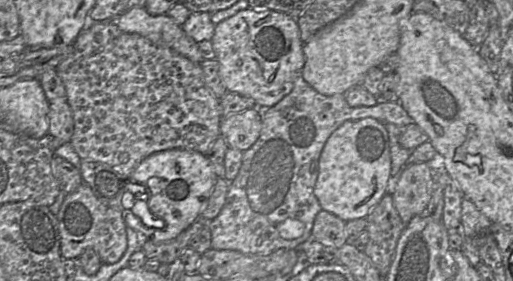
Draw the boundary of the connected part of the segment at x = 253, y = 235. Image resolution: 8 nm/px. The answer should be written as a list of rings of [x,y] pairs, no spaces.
[[[300,75],[292,91],[262,115],[262,128],[255,143],[243,151],[242,164],[235,179],[229,183],[225,203],[207,227],[211,233],[211,248],[235,250],[244,254],[268,255],[279,249],[294,249],[311,240],[316,215],[322,210],[314,195],[319,173],[319,157],[330,135],[344,122],[371,117],[382,123],[406,127],[414,123],[399,102],[379,101],[374,106],[351,107],[345,94],[325,96],[313,89]]]

